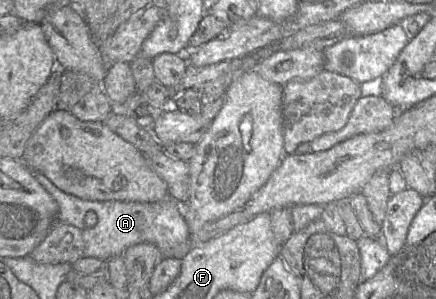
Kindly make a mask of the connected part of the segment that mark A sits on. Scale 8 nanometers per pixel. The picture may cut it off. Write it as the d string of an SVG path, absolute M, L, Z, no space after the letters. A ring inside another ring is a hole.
M41 172L33 173L56 201L57 220L81 230L84 240L83 257L95 257L106 262L110 258L122 256L128 247L140 243L155 245L165 258L183 259L191 250L190 232L182 217L181 204L172 198L154 203L83 200L59 189ZM90 211L97 215L97 223L93 227L87 227L84 223L84 217Z

